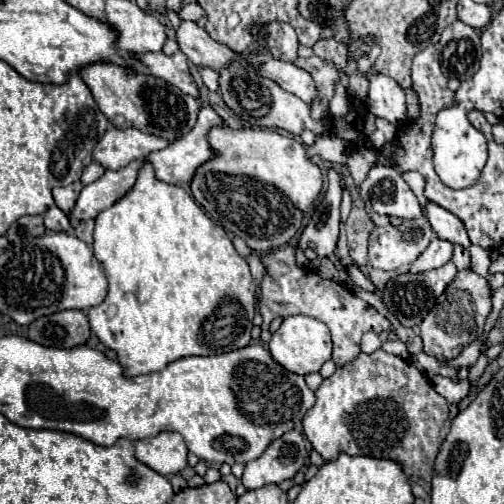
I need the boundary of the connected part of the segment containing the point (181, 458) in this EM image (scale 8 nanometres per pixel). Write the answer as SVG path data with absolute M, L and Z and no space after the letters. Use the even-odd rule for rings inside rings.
M175 431L135 441L135 457L161 475L173 475L187 467L187 447Z

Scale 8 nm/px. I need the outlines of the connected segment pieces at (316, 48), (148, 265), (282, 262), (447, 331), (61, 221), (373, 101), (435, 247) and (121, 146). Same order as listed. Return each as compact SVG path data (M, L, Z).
M319 39L313 45L313 55L321 57L323 61L329 61L333 67L341 71L345 69L345 63L347 63L347 45L337 43L335 39Z
M143 161L131 191L95 217L93 237L95 257L103 267L109 291L103 303L89 309L87 317L99 341L117 351L127 377L161 371L181 357L219 355L249 345L255 283L247 261L237 255L225 229L205 215L191 193L159 181L149 161Z
M283 245L269 255L261 257L265 263L265 277L261 281L261 305L259 311L263 315L261 329L269 329L269 323L275 317L287 317L287 315L309 315L319 321L323 321L331 331L333 341L333 355L331 359L335 365L345 365L353 361L359 355L359 343L363 333L367 331L389 331L389 321L379 315L369 303L353 295L351 291L343 289L341 283L333 283L329 279L319 277L317 273L309 269L301 269L295 265L295 247Z
M471 269L459 271L453 283L437 299L437 305L421 323L421 339L425 343L425 353L441 361L455 359L467 345L471 345L481 333L483 323L491 311L491 289L485 277L473 273Z
M51 205L45 211L43 221L45 221L45 227L49 231L69 231L69 217L57 205Z
M373 75L367 97L369 111L377 117L401 127L407 117L407 103L403 89L387 75Z
M433 239L429 243L429 247L409 265L411 273L419 273L419 271L427 271L427 269L435 269L445 265L447 261L451 261L453 257L453 249L455 245L451 241L441 241L441 239Z
M107 129L93 147L93 159L105 169L123 169L135 159L143 159L153 151L165 149L167 139L143 133L139 129Z

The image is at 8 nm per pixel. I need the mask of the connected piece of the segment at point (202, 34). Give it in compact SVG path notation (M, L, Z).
M181 21L179 27L175 29L179 49L187 55L191 63L195 63L199 69L201 67L211 67L211 69L221 69L229 65L233 59L233 51L217 41L213 41L205 29L201 29L193 21Z

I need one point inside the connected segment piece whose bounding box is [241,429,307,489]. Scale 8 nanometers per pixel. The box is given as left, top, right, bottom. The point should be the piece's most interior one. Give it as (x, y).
(283, 458)

